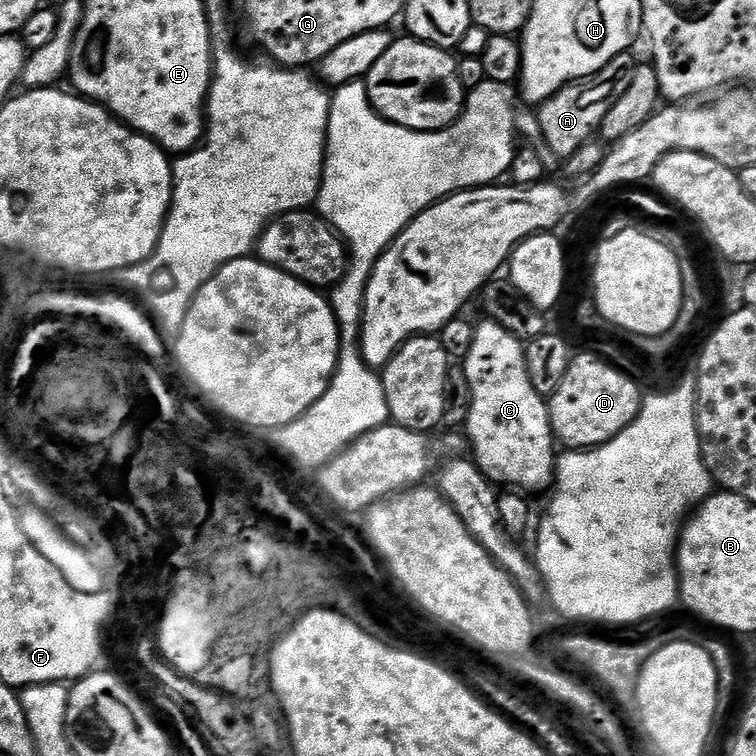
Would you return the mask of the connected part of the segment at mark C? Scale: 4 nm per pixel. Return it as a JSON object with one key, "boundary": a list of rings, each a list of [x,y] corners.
{"boundary":[[[484,318],[481,319],[481,324],[475,325],[476,333],[474,334],[474,346],[470,346],[470,354],[463,360],[462,367],[464,370],[464,377],[468,383],[470,390],[470,398],[468,399],[468,419],[466,421],[466,429],[468,428],[468,440],[472,443],[471,459],[475,465],[480,469],[480,472],[493,485],[503,487],[508,490],[519,490],[521,493],[529,494],[528,492],[544,492],[549,491],[550,485],[553,483],[556,475],[556,461],[558,459],[557,441],[552,434],[552,427],[550,426],[550,414],[548,413],[548,400],[538,394],[538,390],[532,384],[532,379],[528,373],[528,358],[526,355],[525,345],[514,334],[510,334],[508,330],[502,326],[498,326],[498,322]]]}

